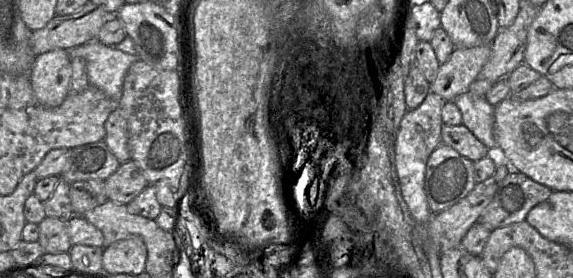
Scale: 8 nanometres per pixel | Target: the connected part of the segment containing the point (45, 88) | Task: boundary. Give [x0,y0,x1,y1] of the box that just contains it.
[30,49,72,106]

